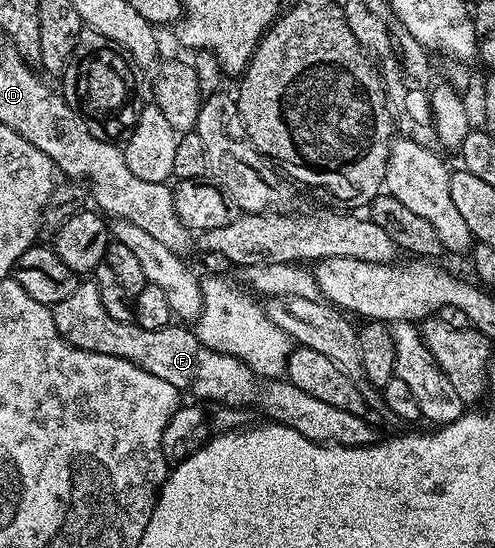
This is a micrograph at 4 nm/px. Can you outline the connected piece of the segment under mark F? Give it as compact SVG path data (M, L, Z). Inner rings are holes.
M93 281L79 282L76 293L64 297L64 301L53 304L56 329L74 347L92 353L104 353L112 357L126 359L140 369L168 381L180 393L186 391L198 399L212 399L226 407L255 407L266 414L267 420L283 423L286 427L304 433L317 443L336 443L339 447L367 447L375 442L374 427L369 418L348 413L348 409L336 409L336 405L327 405L304 389L296 389L285 377L267 377L257 375L244 361L235 355L220 353L198 340L193 330L171 325L153 331L144 329L137 323L115 321L108 317L104 305L100 305L100 289Z

